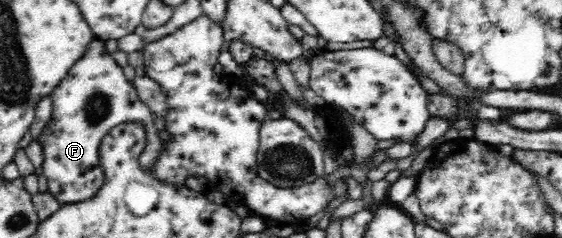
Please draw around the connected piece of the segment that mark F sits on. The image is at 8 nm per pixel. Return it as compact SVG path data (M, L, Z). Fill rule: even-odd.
M94 39L82 57L72 65L68 75L55 87L50 94L53 103L51 118L47 121L38 137L42 145L44 160L41 165L48 189L61 204L79 203L90 199L104 185L104 170L100 166L100 143L104 135L120 123L141 123L146 132L146 145L139 155L139 166L149 171L161 152L163 141L158 138L158 130L154 126L154 114L138 97L132 83L126 80L121 66L108 53L104 41Z

